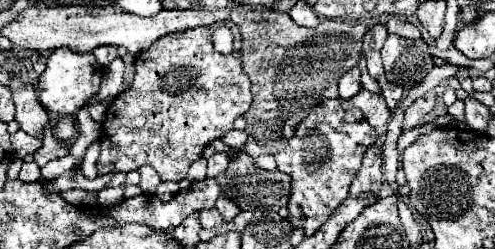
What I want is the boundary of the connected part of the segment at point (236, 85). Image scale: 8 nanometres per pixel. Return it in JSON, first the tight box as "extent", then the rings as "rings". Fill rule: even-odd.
{"extent":[99,22,251,182],"rings":[[[215,22],[213,26],[199,26],[197,30],[181,30],[167,34],[153,42],[149,50],[143,50],[135,58],[135,80],[133,84],[119,94],[107,108],[103,120],[103,132],[99,138],[101,156],[99,156],[99,174],[109,172],[131,172],[143,164],[149,164],[157,170],[161,180],[179,182],[187,176],[187,168],[201,156],[203,148],[221,138],[233,128],[233,122],[239,114],[245,114],[251,106],[251,82],[241,66],[241,34],[239,28],[231,22]],[[217,26],[227,26],[233,30],[235,42],[231,54],[219,54],[213,50],[213,30]]]}

